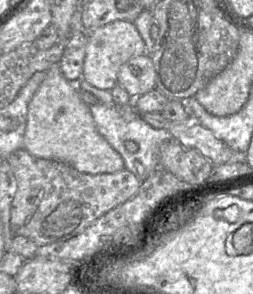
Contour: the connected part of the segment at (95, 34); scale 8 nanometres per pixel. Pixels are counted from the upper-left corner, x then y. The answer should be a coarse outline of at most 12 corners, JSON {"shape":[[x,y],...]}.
{"shape":[[131,21],[87,32],[81,78],[98,89],[118,84],[120,67],[146,53]]}

